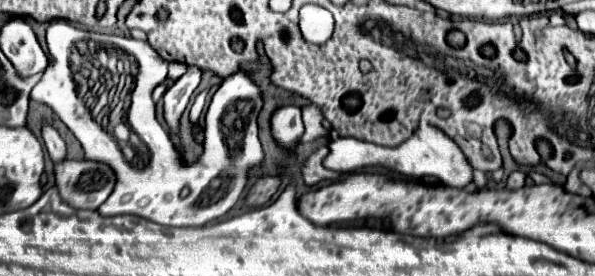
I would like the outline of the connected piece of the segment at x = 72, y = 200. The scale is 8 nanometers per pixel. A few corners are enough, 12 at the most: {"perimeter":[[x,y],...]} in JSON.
{"perimeter":[[98,161],[54,163],[62,201],[98,209],[114,171]]}

